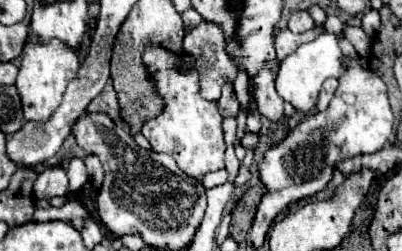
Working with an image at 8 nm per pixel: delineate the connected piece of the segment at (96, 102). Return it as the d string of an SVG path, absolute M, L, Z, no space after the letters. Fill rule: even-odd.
M108 81L106 87L102 89L102 93L96 95L96 97L90 101L90 105L88 105L86 111L88 111L88 113L104 111L104 113L108 113L112 119L120 119L118 99L116 99L116 91L114 91L114 87L112 87L112 81Z

